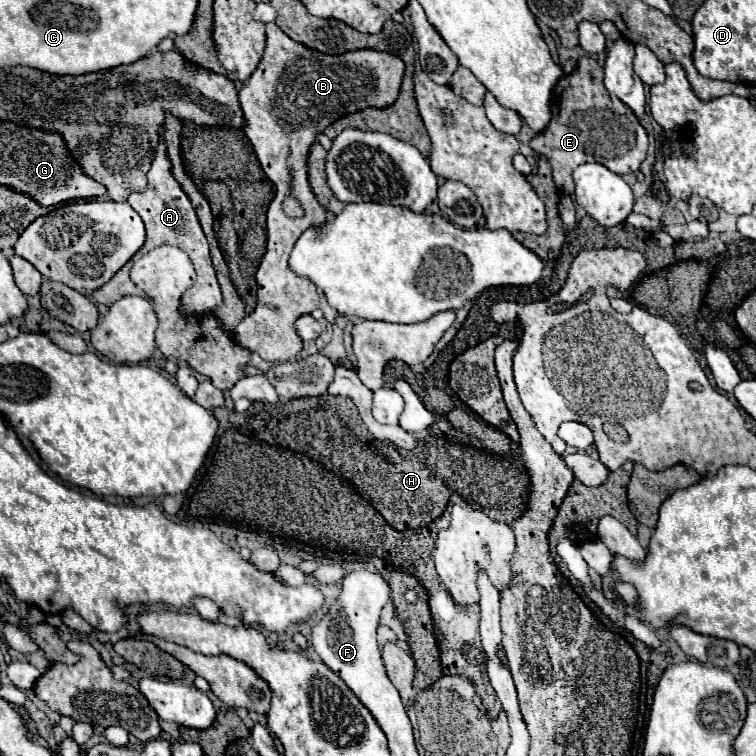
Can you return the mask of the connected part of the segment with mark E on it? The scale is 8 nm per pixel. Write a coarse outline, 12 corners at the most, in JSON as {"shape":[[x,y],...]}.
{"shape":[[590,57],[530,139],[562,193],[586,161],[636,173],[648,135]]}

